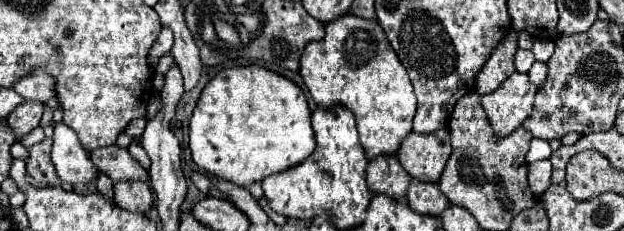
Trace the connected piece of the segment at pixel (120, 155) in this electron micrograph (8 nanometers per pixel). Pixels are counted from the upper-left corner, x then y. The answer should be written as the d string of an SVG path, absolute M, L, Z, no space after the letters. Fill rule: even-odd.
M110 145L96 149L96 153L90 153L94 157L94 165L108 175L114 183L120 181L148 181L148 171L130 155L130 151Z

